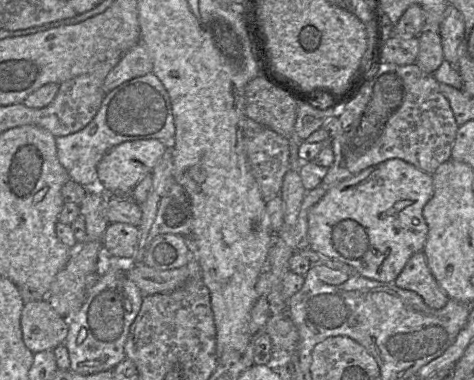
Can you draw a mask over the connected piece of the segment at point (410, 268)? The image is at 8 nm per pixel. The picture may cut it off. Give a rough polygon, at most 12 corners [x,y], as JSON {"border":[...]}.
{"border":[[413,254],[394,281],[433,309],[450,299],[428,267]]}

